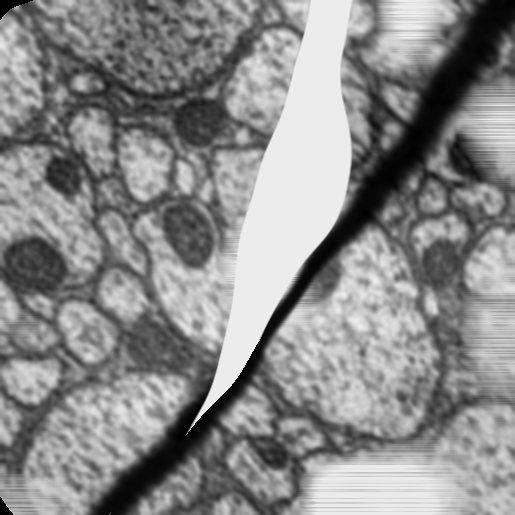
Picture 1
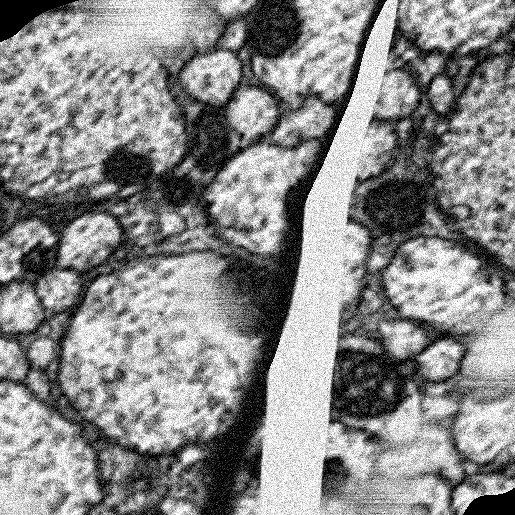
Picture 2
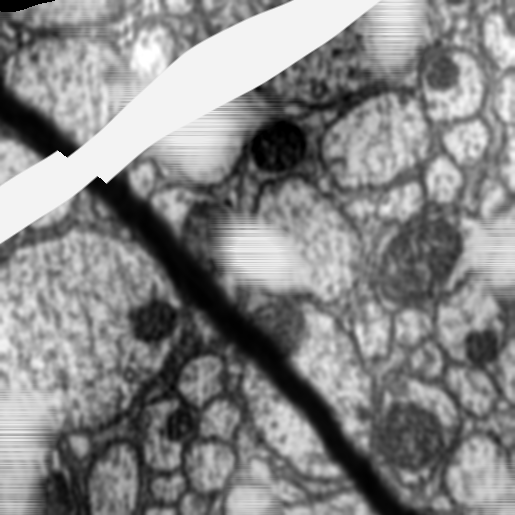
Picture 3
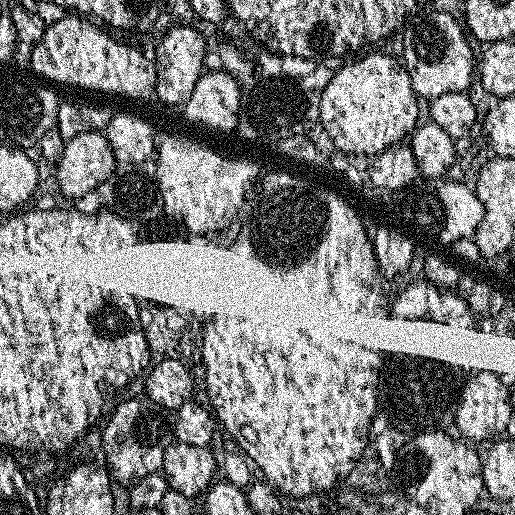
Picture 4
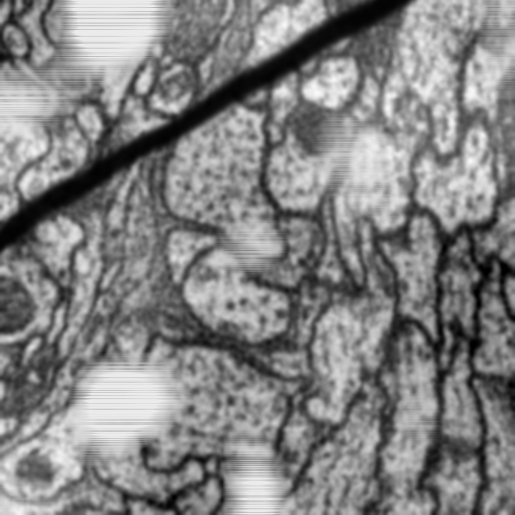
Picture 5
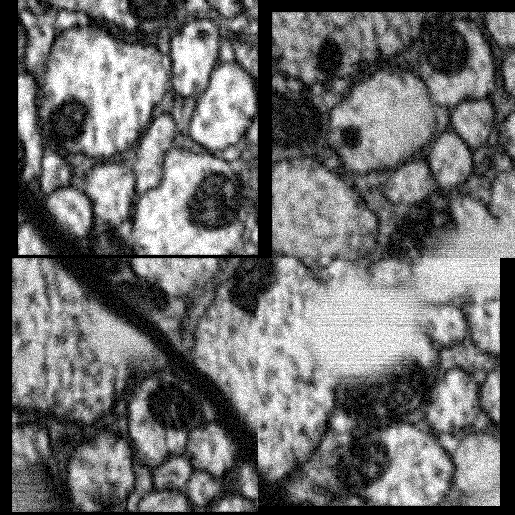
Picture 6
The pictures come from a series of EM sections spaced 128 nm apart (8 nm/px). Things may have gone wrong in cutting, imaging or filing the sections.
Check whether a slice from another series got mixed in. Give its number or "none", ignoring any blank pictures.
5

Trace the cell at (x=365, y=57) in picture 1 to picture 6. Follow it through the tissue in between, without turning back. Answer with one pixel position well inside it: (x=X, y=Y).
(x=473, y=119)

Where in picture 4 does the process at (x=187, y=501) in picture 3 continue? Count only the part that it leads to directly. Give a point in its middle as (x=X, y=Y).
(x=176, y=509)

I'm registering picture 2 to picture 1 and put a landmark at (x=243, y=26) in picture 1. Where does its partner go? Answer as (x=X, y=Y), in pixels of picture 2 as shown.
(x=505, y=263)

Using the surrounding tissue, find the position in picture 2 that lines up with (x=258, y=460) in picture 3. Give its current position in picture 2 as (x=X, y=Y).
(x=50, y=346)

